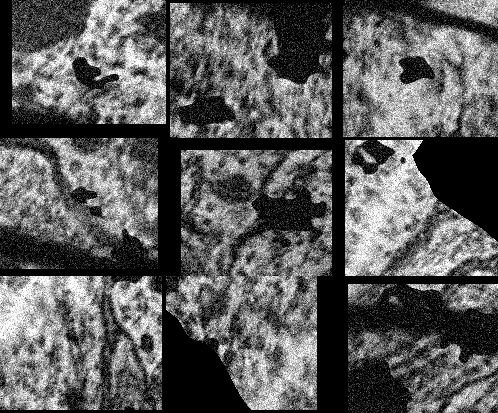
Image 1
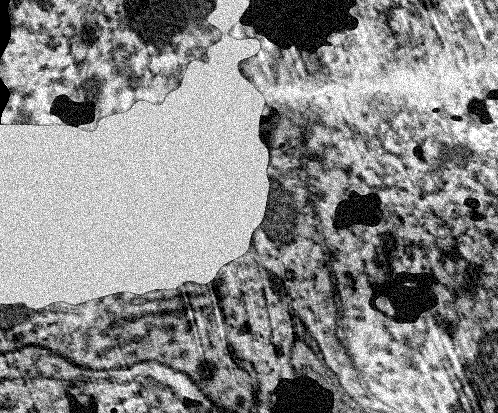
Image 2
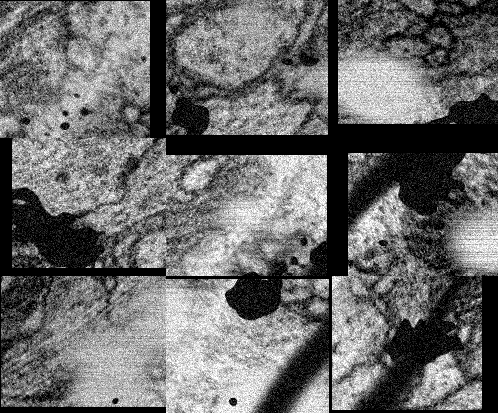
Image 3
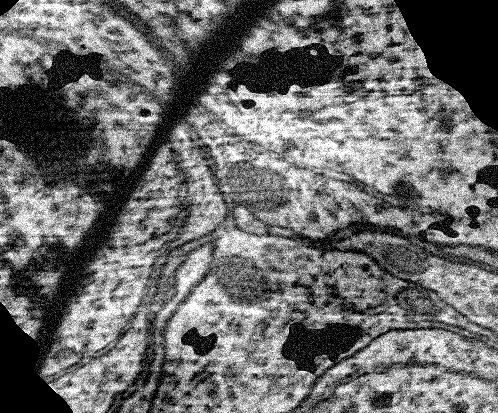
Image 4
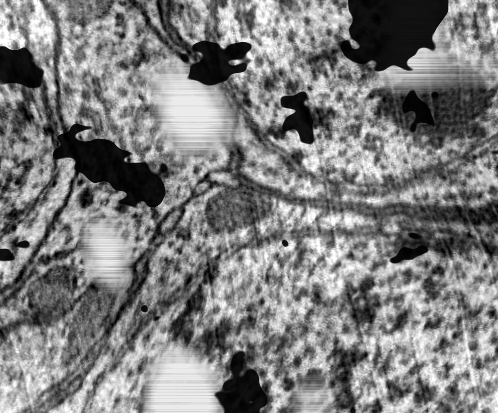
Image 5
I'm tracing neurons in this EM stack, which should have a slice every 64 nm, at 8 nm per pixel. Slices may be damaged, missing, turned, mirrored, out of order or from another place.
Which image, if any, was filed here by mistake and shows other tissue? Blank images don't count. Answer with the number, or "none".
3

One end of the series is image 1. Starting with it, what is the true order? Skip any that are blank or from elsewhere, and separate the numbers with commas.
1, 2, 5, 4

